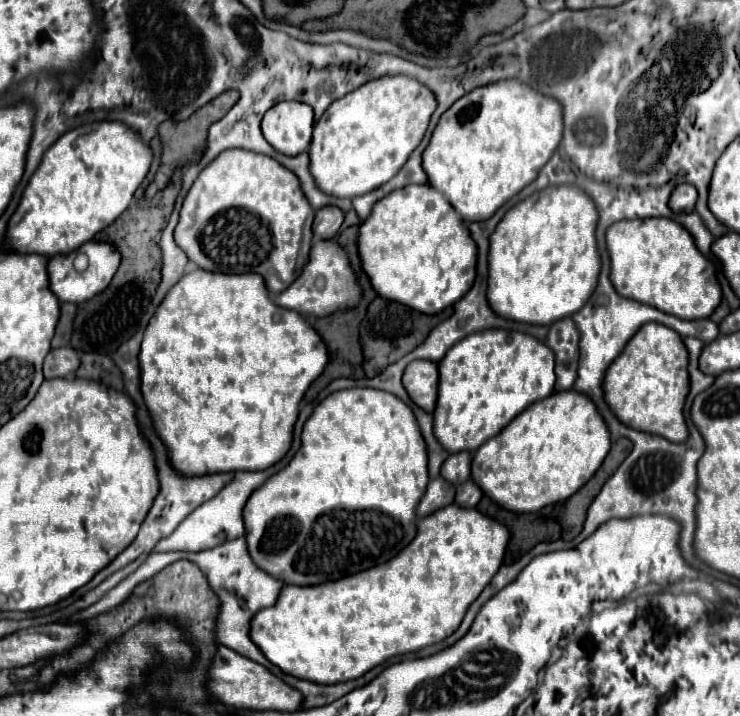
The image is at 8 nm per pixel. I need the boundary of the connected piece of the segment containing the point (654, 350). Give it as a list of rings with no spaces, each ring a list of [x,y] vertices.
[[[655,322],[645,324],[605,374],[605,398],[617,418],[635,430],[651,432],[671,442],[685,442],[689,436],[683,416],[689,390],[687,358],[685,342],[675,330]]]

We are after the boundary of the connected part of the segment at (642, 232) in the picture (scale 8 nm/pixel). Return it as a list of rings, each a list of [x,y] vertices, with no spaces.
[[[671,218],[621,220],[607,230],[611,280],[615,290],[637,302],[655,306],[683,320],[709,318],[721,304],[721,284],[715,264],[695,246],[693,236]]]

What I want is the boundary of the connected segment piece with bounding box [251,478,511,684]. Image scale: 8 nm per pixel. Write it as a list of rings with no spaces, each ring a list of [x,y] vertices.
[[[471,478],[459,484],[455,496],[457,504],[453,502],[427,518],[419,518],[415,540],[383,566],[373,566],[371,570],[363,570],[363,574],[353,574],[351,578],[323,586],[283,586],[277,604],[257,612],[251,620],[253,642],[283,672],[309,682],[337,684],[355,680],[393,656],[417,652],[451,636],[459,628],[471,602],[477,600],[499,570],[511,538],[503,524],[471,508],[477,506],[481,496],[483,492]]]

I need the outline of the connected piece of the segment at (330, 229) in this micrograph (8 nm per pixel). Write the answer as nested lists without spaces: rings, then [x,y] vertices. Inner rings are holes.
[[[323,206],[323,210],[317,210],[315,214],[315,222],[313,222],[315,236],[333,238],[341,228],[343,218],[345,218],[345,212],[339,210],[337,206]]]

